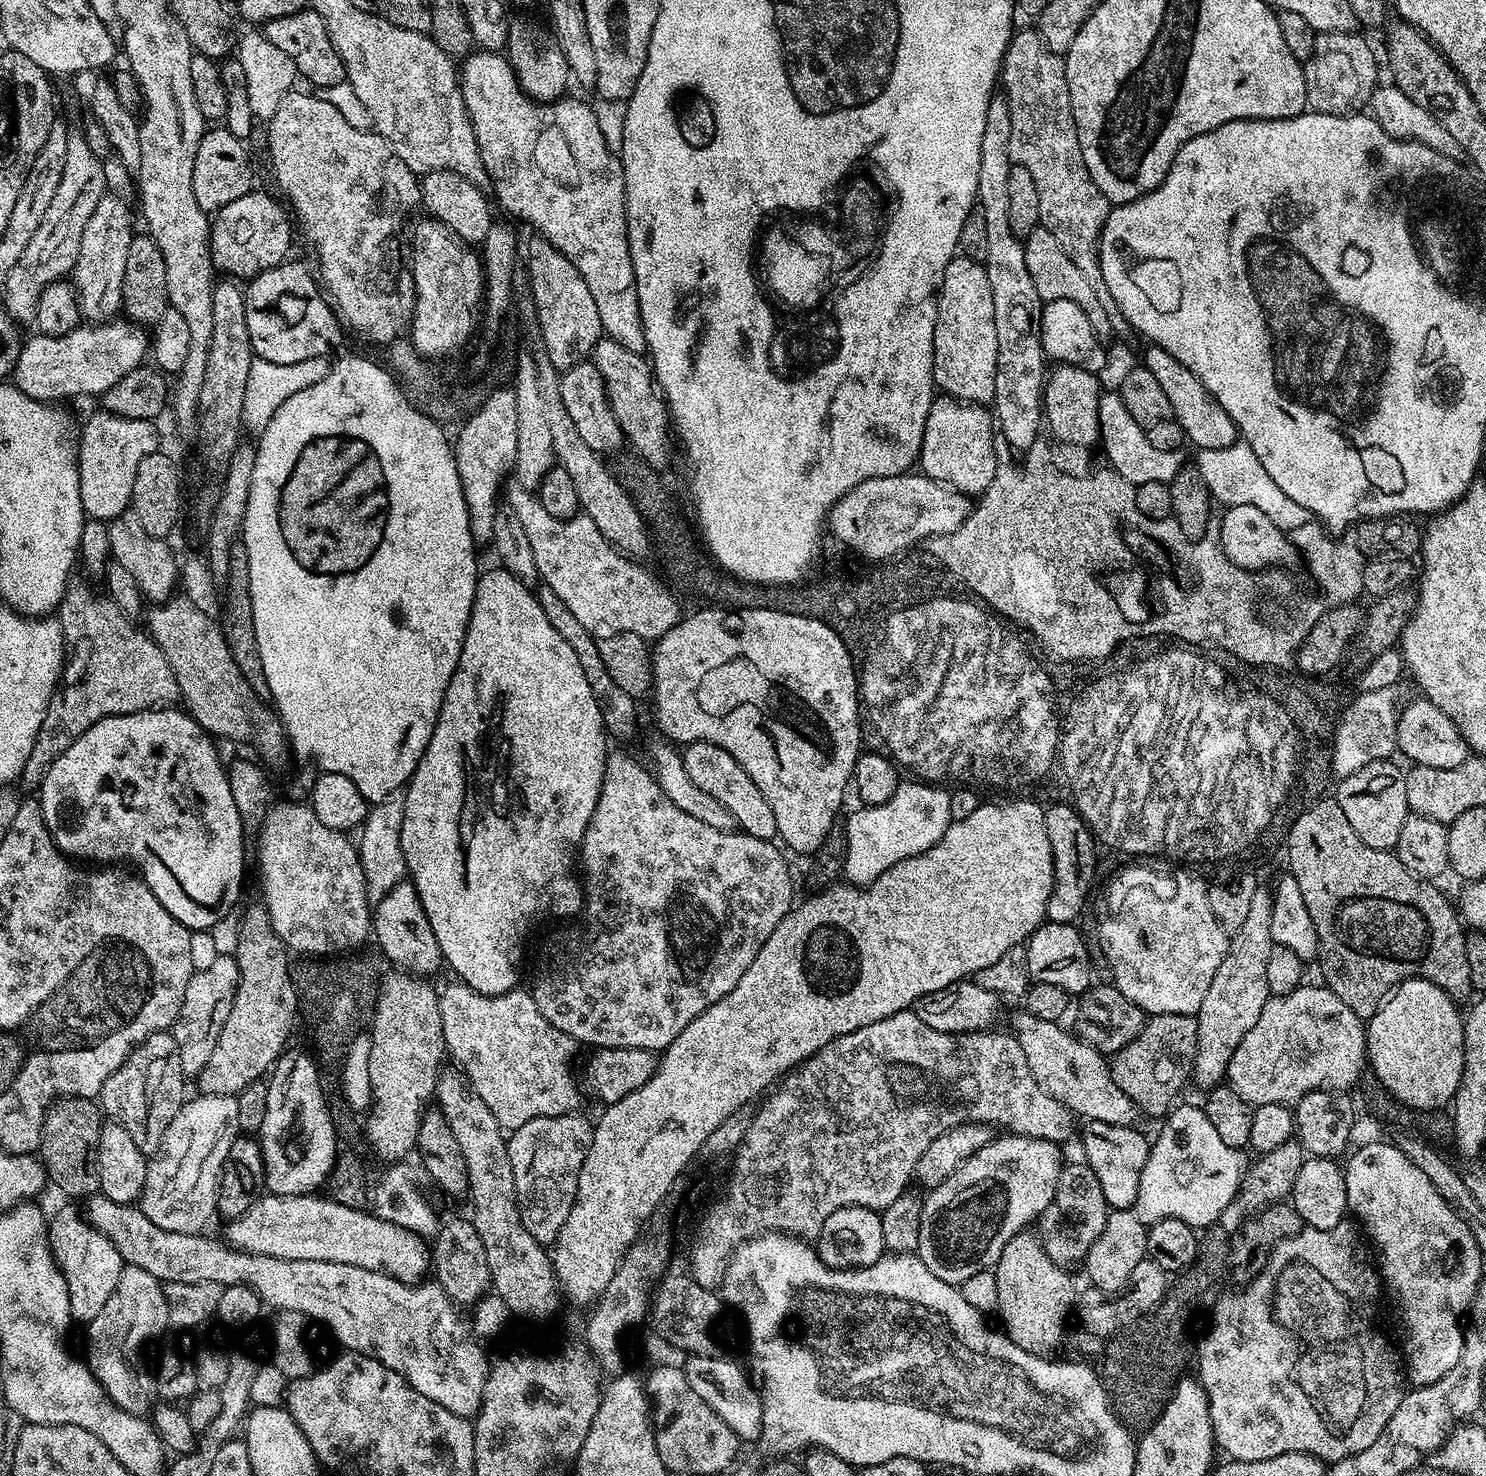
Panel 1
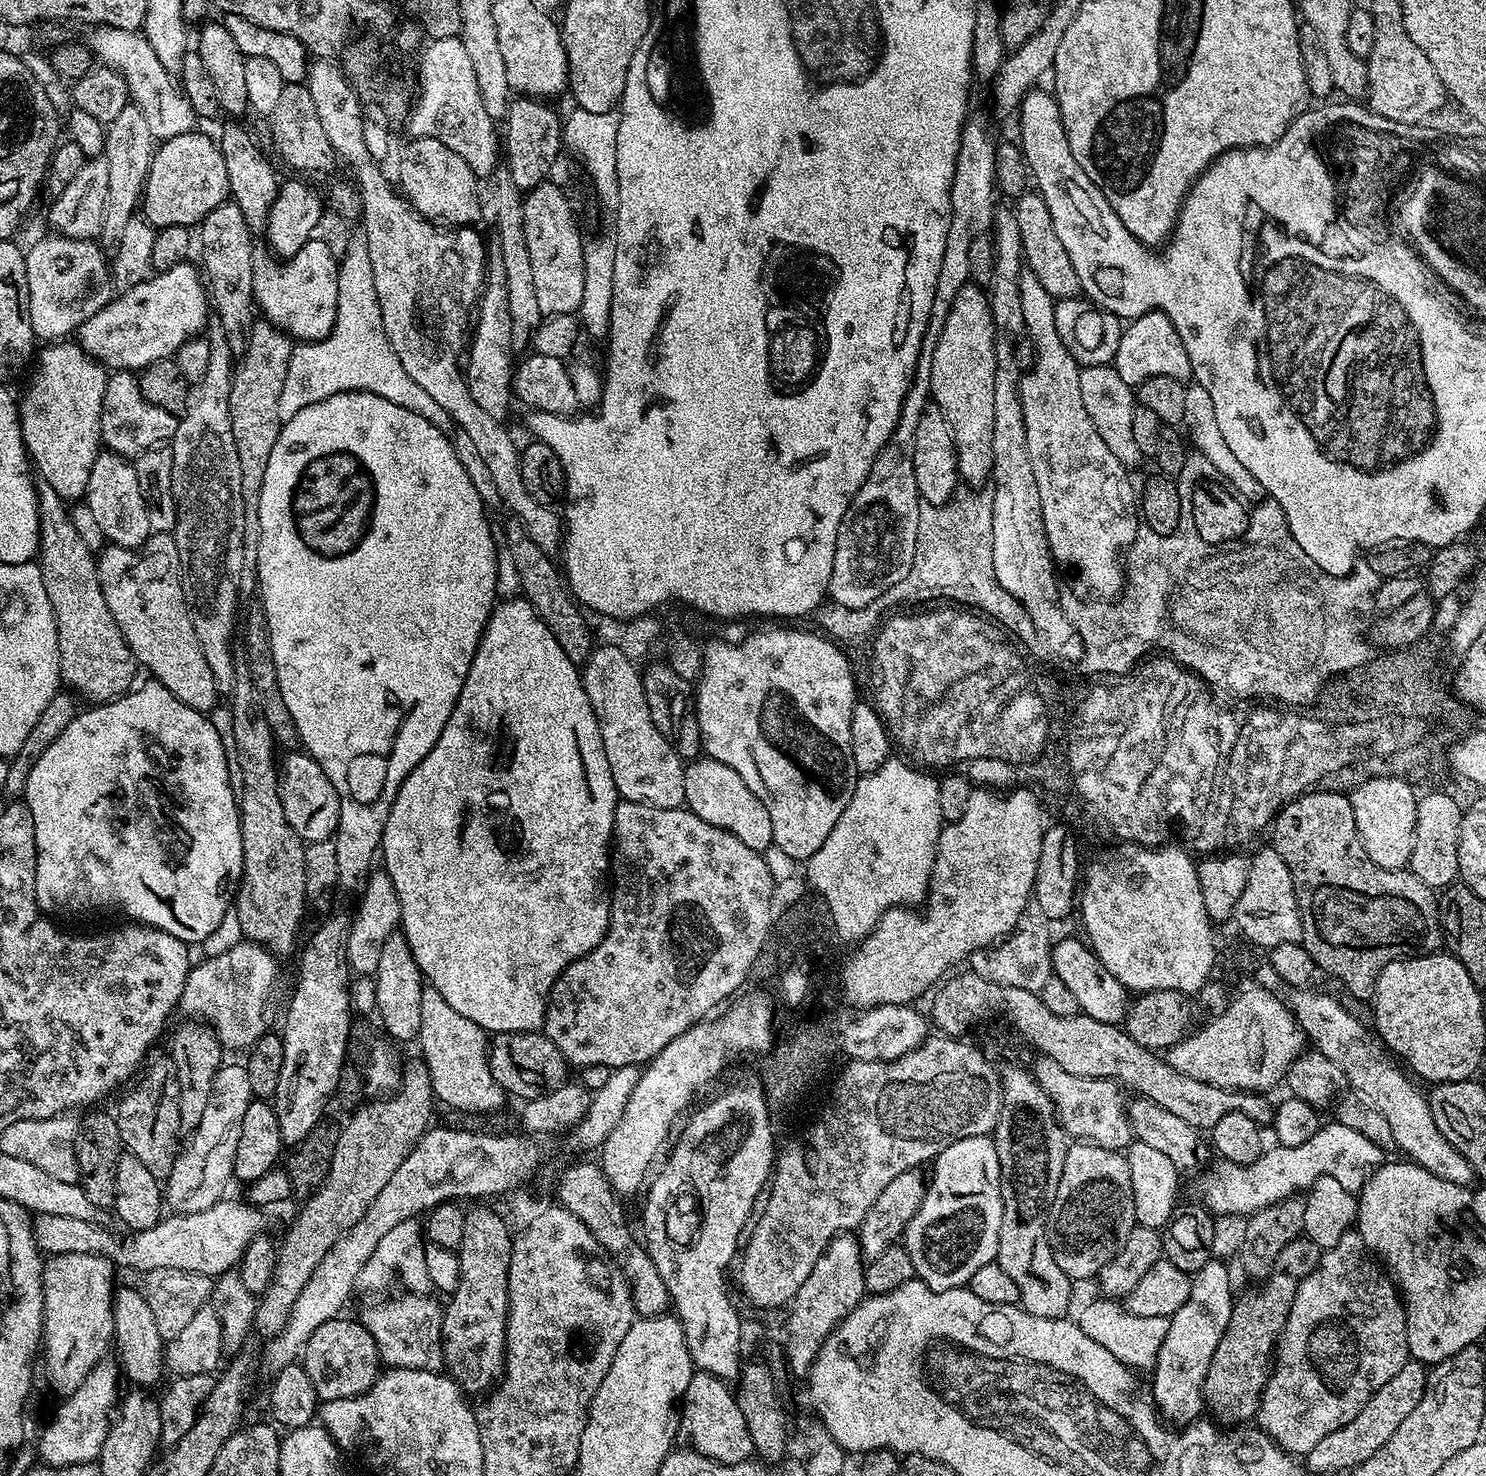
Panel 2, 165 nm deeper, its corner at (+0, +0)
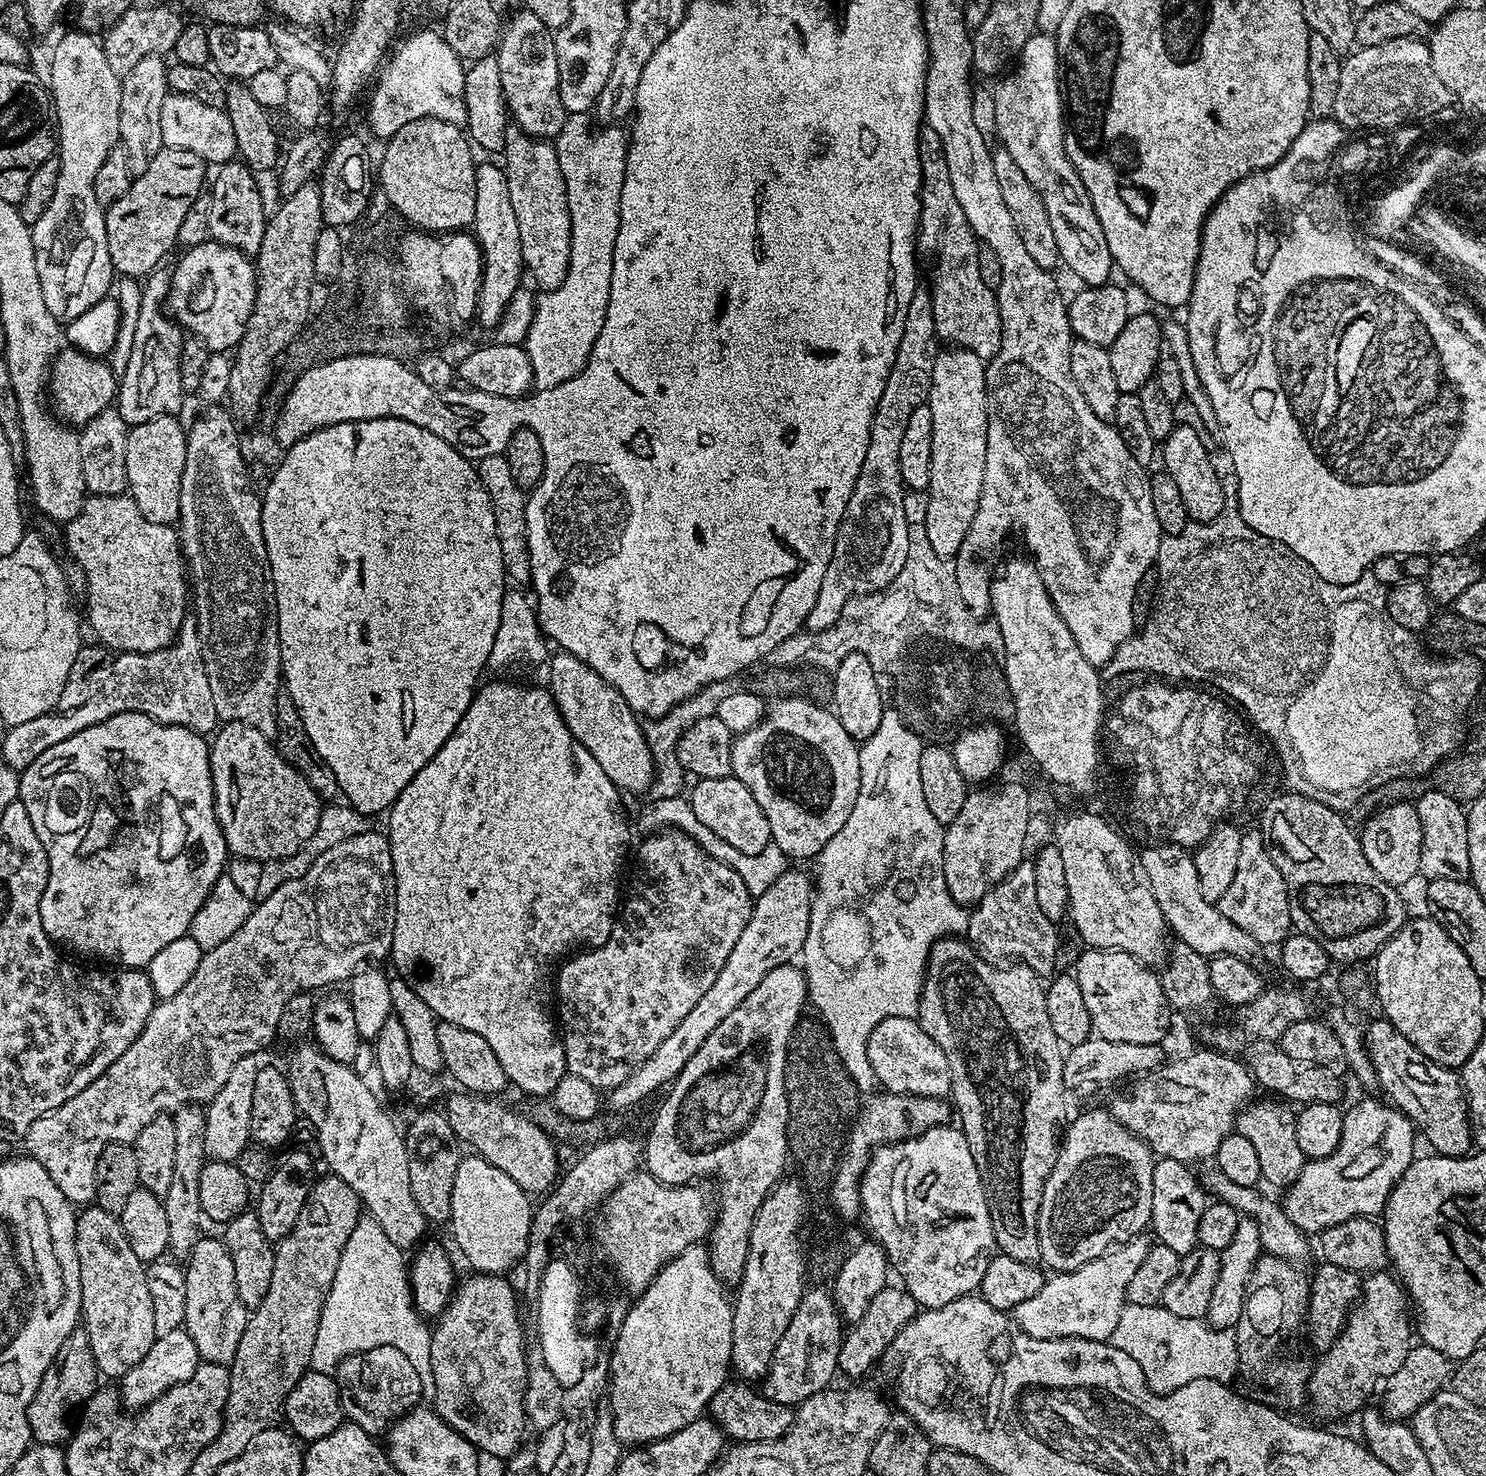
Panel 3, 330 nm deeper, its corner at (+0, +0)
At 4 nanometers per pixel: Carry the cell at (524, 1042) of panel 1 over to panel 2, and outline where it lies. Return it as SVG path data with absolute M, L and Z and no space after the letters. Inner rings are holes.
M431 986L422 990L422 1026L418 1037L419 1055L432 1078L437 1101L460 1112L496 1112L506 1101L504 1087L492 1077L488 1064L490 1036L470 1018L464 1018Z

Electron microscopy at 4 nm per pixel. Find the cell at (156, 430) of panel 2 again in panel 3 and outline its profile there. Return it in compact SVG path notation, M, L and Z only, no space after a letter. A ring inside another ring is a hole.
M168 270L153 272L142 284L142 310L138 310L134 346L130 350L130 362L126 362L126 370L118 378L114 401L114 406L130 426L159 416L179 417L184 408L186 394L182 390L181 375L178 374L178 358L182 358L186 333L162 307L171 285L172 274Z

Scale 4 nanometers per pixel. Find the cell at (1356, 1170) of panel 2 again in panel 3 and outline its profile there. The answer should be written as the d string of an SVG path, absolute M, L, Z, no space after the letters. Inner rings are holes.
M1360 1100L1352 1109L1343 1113L1344 1129L1337 1148L1328 1157L1309 1159L1298 1174L1298 1178L1289 1184L1283 1193L1284 1213L1305 1234L1319 1234L1338 1222L1346 1222L1359 1216L1379 1217L1386 1202L1402 1174L1412 1165L1417 1155L1416 1140L1418 1132L1411 1120L1391 1103L1379 1104L1376 1100Z

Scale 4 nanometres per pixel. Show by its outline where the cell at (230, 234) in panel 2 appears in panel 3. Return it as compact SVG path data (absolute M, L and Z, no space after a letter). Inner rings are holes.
M233 158L227 164L215 169L216 177L211 177L208 207L208 234L211 239L238 249L245 256L252 258L260 251L262 234L266 223L264 200L260 197L260 188L256 185L257 177L251 168L239 159Z

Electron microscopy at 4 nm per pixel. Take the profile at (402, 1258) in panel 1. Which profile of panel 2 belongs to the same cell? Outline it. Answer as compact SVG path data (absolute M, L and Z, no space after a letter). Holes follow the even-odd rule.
M221 1198L214 1206L206 1210L198 1210L198 1214L168 1214L161 1218L150 1230L124 1234L128 1236L111 1236L107 1227L90 1222L82 1222L82 1218L58 1218L58 1214L39 1214L32 1220L32 1235L36 1237L36 1246L41 1253L48 1256L61 1256L70 1252L89 1252L99 1256L107 1256L113 1265L124 1268L137 1268L140 1274L150 1270L158 1270L158 1266L174 1266L174 1270L194 1270L198 1274L210 1277L231 1272L244 1257L244 1251L250 1242L265 1231L265 1214L252 1203L240 1200Z

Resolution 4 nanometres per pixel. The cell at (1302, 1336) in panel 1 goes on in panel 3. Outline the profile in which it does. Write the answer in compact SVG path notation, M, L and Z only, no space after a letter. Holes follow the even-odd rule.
M1388 1270L1365 1275L1360 1298L1352 1305L1344 1328L1321 1355L1324 1357L1320 1365L1311 1369L1307 1399L1310 1408L1312 1404L1313 1410L1328 1420L1347 1412L1359 1413L1369 1403L1368 1395L1375 1390L1376 1383L1387 1381L1405 1361L1413 1340L1410 1301L1399 1279Z

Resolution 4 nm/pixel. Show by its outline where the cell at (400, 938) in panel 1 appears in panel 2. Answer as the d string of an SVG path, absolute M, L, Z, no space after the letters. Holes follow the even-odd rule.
M394 931L390 938L386 938L386 946L382 946L382 955L378 958L378 966L374 973L375 980L376 1012L384 1023L383 1031L396 1042L415 1041L422 1026L422 990L426 986L426 981L420 972L418 962L414 962L414 954L406 942L403 931Z

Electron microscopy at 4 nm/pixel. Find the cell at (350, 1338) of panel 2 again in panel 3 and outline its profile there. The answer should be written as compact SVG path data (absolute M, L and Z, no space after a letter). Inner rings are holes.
M378 1346L374 1350L355 1352L346 1356L334 1369L343 1415L351 1423L362 1426L372 1437L387 1433L393 1423L417 1403L416 1395L422 1392L418 1370L410 1366L410 1358L394 1346Z

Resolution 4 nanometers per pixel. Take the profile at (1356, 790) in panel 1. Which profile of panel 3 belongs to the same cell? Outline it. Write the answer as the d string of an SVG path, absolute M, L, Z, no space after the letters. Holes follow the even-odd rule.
M1415 803L1409 804L1388 804L1381 812L1376 812L1364 824L1364 829L1359 829L1360 845L1366 854L1366 862L1374 866L1374 874L1386 882L1397 886L1405 886L1415 876L1421 875L1420 859L1422 858L1422 822L1416 813Z

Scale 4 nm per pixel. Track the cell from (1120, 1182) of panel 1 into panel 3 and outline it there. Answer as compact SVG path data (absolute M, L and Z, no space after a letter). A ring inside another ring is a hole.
M1160 1158L1154 1166L1154 1198L1152 1199L1151 1231L1156 1231L1155 1239L1170 1246L1174 1254L1185 1256L1198 1247L1198 1221L1202 1219L1206 1207L1204 1188L1196 1181L1189 1165L1183 1160Z

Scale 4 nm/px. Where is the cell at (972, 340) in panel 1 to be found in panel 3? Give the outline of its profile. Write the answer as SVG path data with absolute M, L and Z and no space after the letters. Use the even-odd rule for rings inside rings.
M957 347L940 351L934 362L932 385L926 401L930 418L934 418L934 434L930 446L930 482L926 489L928 509L924 525L926 536L930 538L930 546L936 554L945 558L954 558L958 554L962 546L962 538L966 538L966 530L970 530L970 522L974 522L974 514L978 510L978 498L982 494L982 478L986 478L988 387L985 367L985 361L980 360L978 354Z

